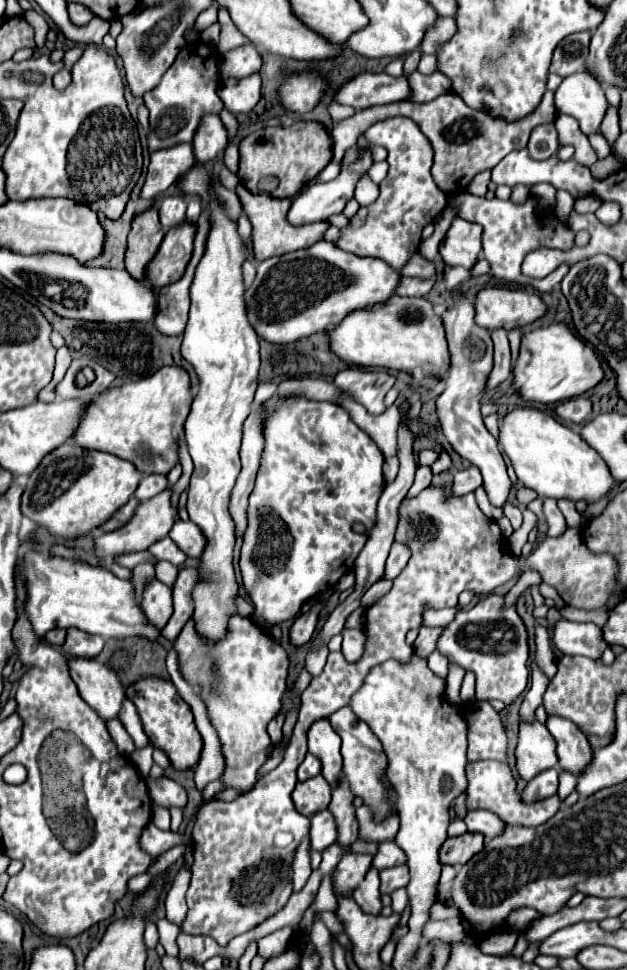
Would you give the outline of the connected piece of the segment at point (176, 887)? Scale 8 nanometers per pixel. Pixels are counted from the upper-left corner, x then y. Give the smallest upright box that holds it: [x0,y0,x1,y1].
[166,862,190,926]

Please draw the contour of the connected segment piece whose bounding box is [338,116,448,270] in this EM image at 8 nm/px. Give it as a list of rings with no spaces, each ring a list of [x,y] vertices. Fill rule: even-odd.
[[[394,116],[394,118],[386,118],[376,122],[372,128],[366,130],[364,134],[368,138],[368,142],[384,146],[388,150],[388,176],[382,180],[380,184],[380,196],[376,198],[376,202],[372,202],[366,208],[360,208],[354,216],[348,228],[342,230],[342,238],[338,240],[338,248],[352,252],[356,256],[368,256],[368,258],[380,258],[384,260],[388,266],[392,266],[394,270],[400,270],[410,256],[418,250],[420,244],[420,234],[422,228],[430,222],[436,220],[436,216],[448,206],[448,198],[444,192],[440,192],[440,188],[434,184],[430,168],[432,168],[432,144],[430,140],[420,132],[420,128],[414,124],[414,120],[404,118],[404,116]]]

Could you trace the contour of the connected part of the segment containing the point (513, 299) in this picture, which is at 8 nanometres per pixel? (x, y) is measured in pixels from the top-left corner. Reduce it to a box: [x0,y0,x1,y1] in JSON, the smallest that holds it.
[474,288,548,330]

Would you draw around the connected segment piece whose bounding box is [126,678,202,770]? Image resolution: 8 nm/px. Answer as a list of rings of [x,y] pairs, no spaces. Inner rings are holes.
[[[144,678],[136,684],[132,684],[130,688],[126,688],[126,696],[136,704],[146,736],[150,738],[150,742],[156,748],[160,748],[168,756],[172,768],[176,768],[176,770],[194,768],[200,760],[202,736],[194,724],[190,706],[180,698],[174,684],[168,680],[160,680],[160,678]]]

